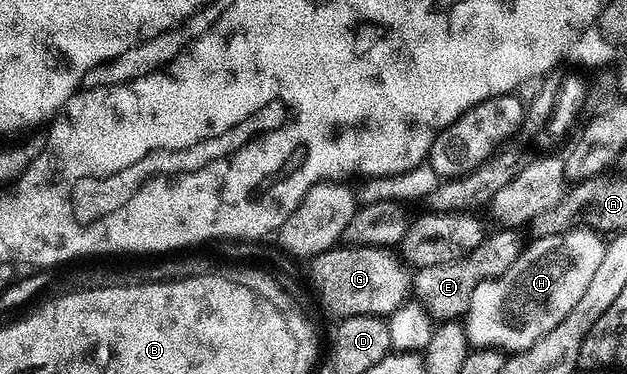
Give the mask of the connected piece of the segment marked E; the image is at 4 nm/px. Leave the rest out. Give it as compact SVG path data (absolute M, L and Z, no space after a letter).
M497 229L494 235L486 234L471 253L443 265L418 267L411 275L411 295L418 304L425 308L433 321L457 321L465 316L471 305L471 293L483 281L499 277L515 265L523 242L516 230Z

